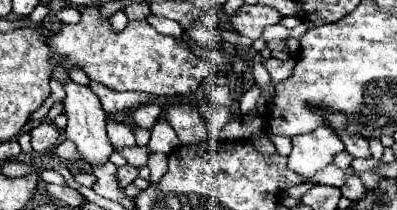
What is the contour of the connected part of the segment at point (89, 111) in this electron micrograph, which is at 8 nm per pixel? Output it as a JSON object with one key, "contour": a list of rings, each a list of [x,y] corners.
{"contour":[[[68,82],[64,86],[64,90],[66,90],[64,110],[66,110],[66,118],[68,118],[66,138],[76,144],[76,150],[82,156],[82,162],[86,162],[88,166],[104,166],[110,160],[110,154],[114,152],[114,148],[106,136],[106,114],[102,110],[98,96],[90,88],[78,86],[74,82]]]}

